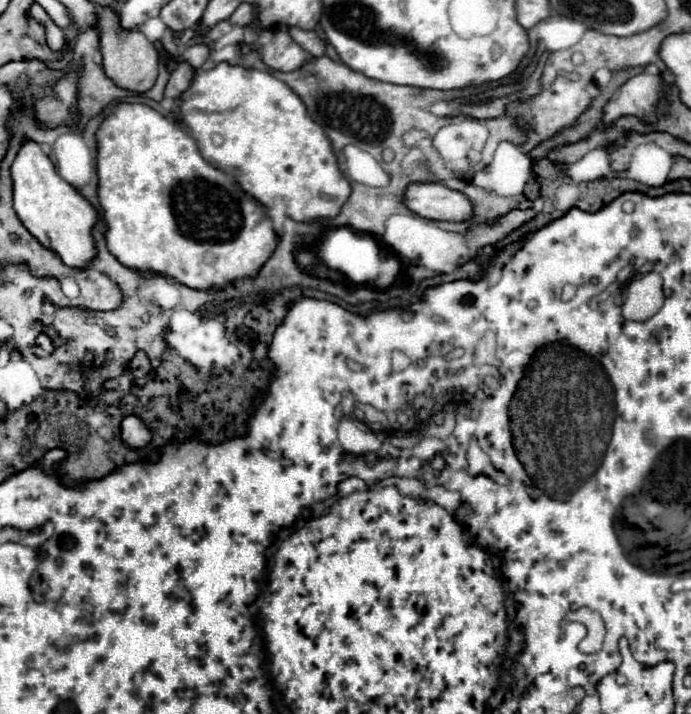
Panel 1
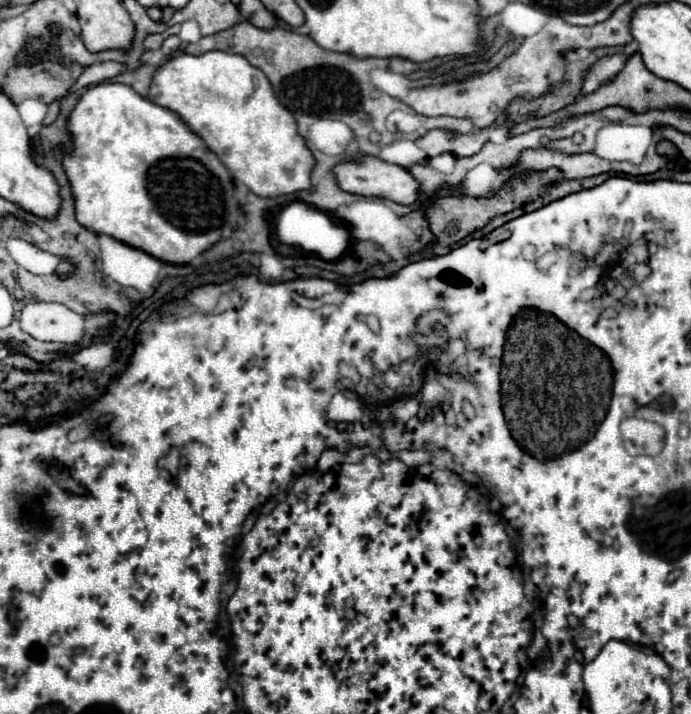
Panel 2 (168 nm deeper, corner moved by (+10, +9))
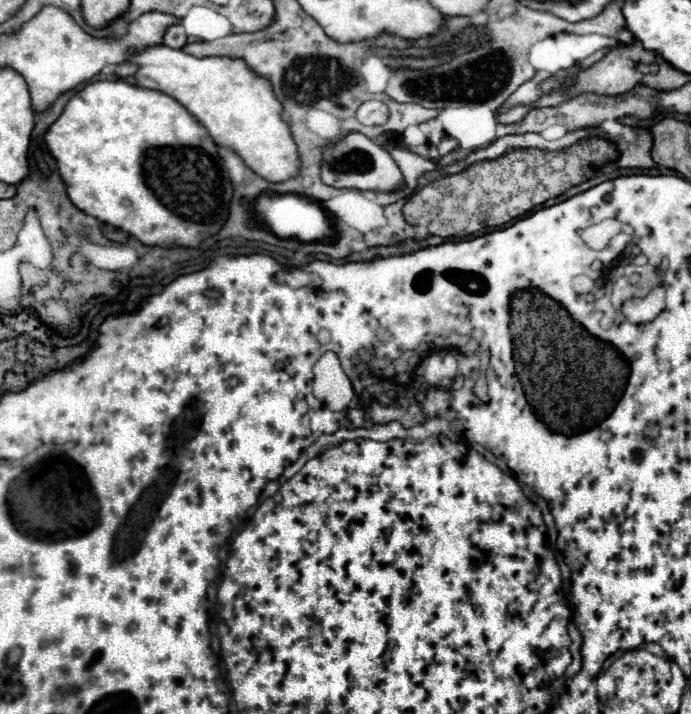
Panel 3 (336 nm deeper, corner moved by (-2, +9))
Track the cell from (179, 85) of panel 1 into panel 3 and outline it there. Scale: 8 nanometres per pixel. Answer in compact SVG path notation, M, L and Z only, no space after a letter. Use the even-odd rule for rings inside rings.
M174 24L166 30L164 34L164 44L170 46L170 48L182 48L186 44L186 34L184 34L184 28L180 24Z

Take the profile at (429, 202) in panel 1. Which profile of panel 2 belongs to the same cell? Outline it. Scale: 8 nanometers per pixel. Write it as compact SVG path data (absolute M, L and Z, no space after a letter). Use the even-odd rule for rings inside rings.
M366 156L360 164L342 162L334 168L334 174L338 178L338 186L346 192L352 192L352 194L388 198L392 202L406 204L406 206L412 206L420 196L420 184L406 168L396 166L396 164L388 164L388 162L384 162L380 158L374 158L374 156Z

